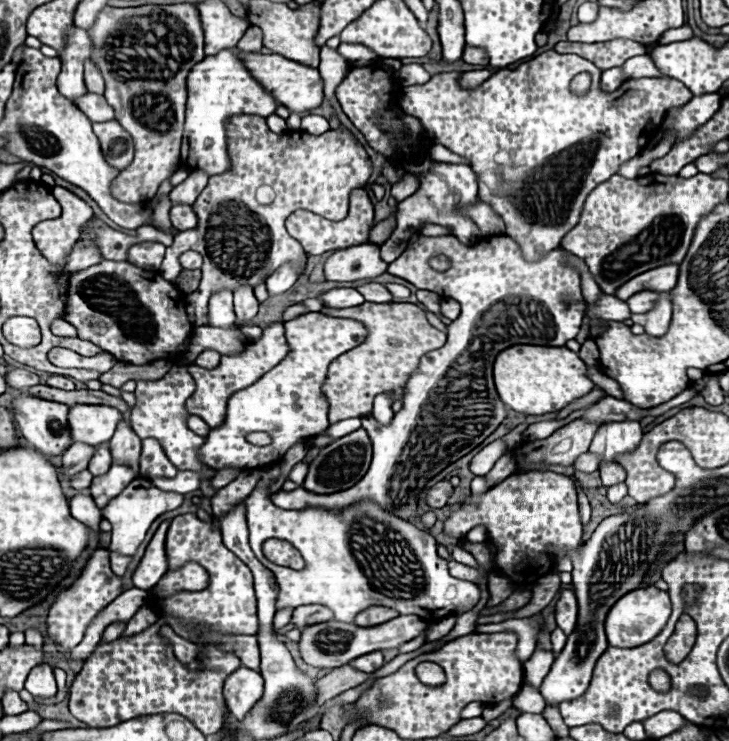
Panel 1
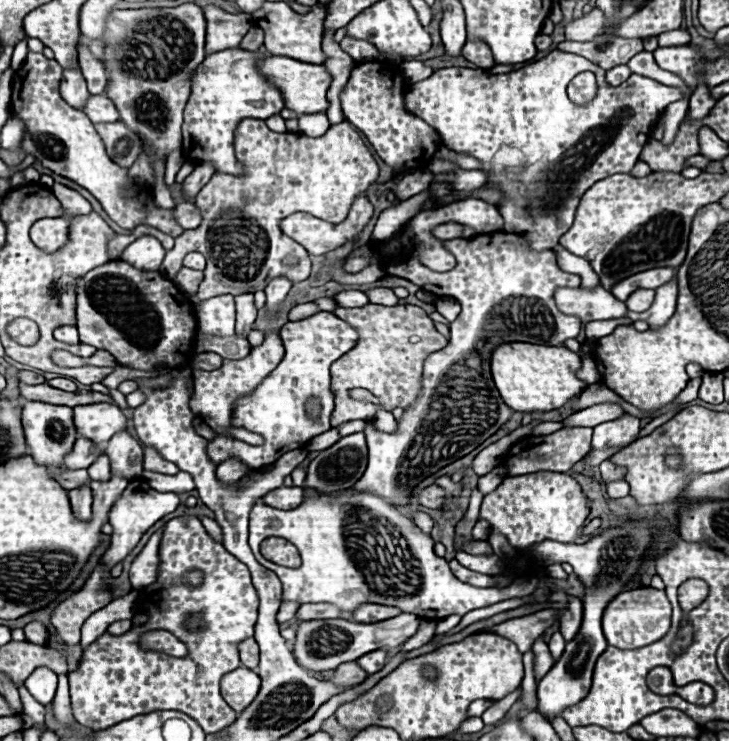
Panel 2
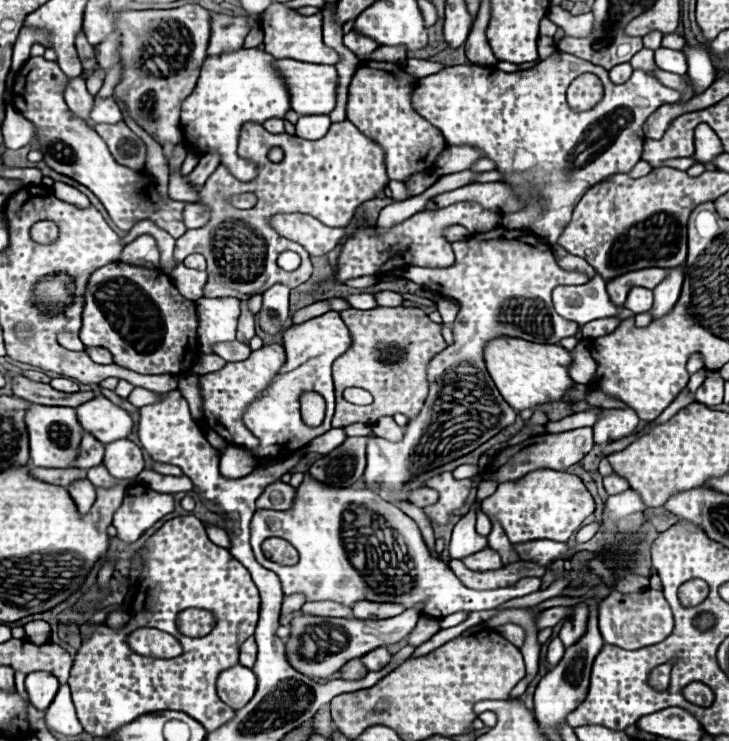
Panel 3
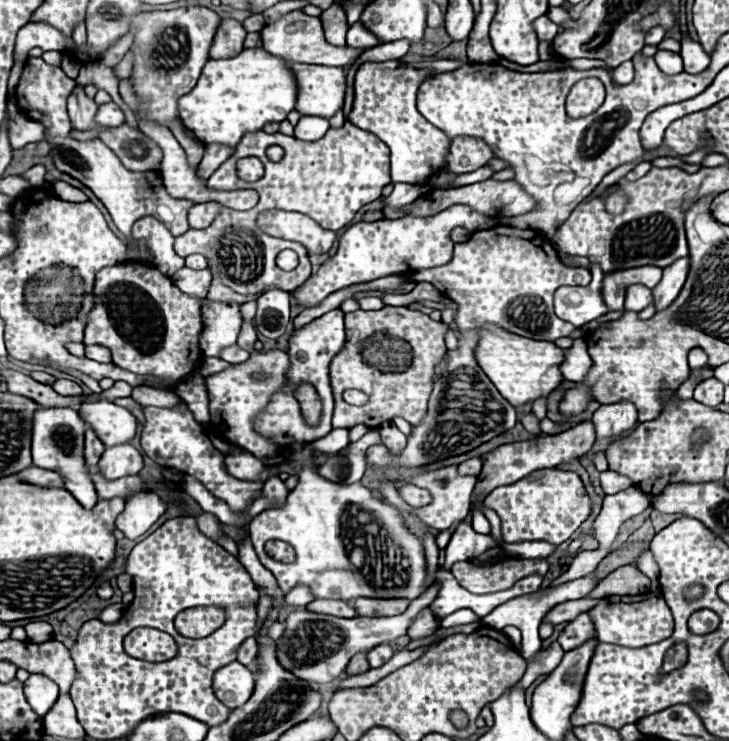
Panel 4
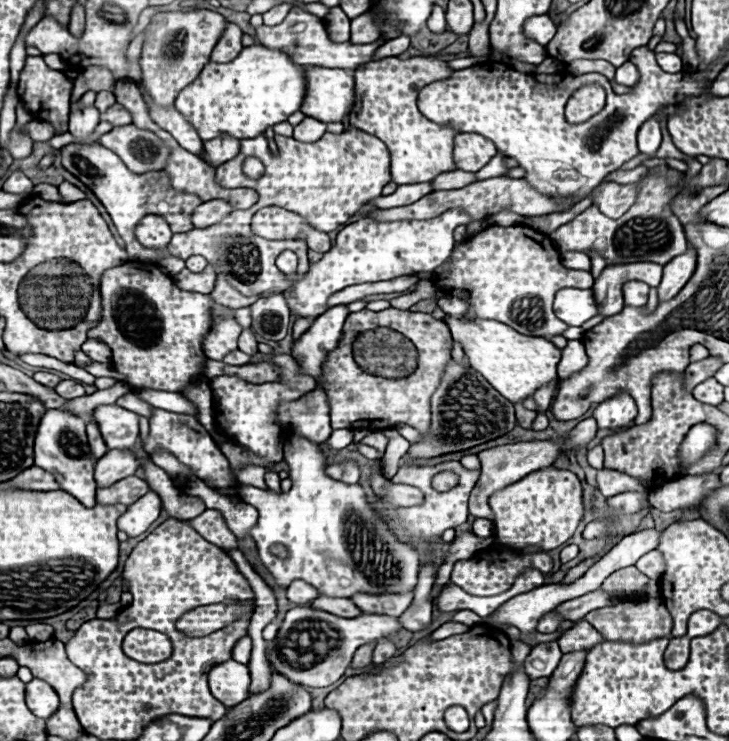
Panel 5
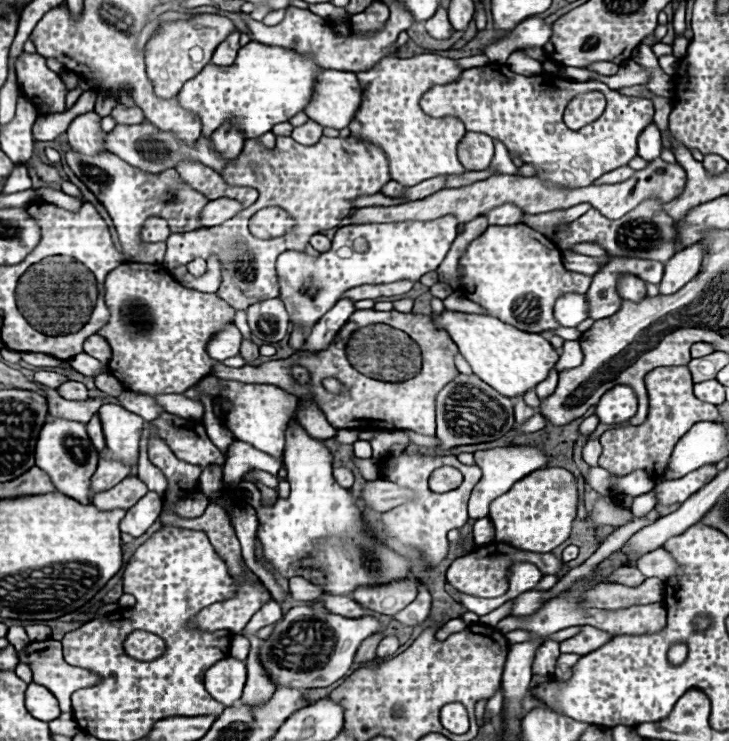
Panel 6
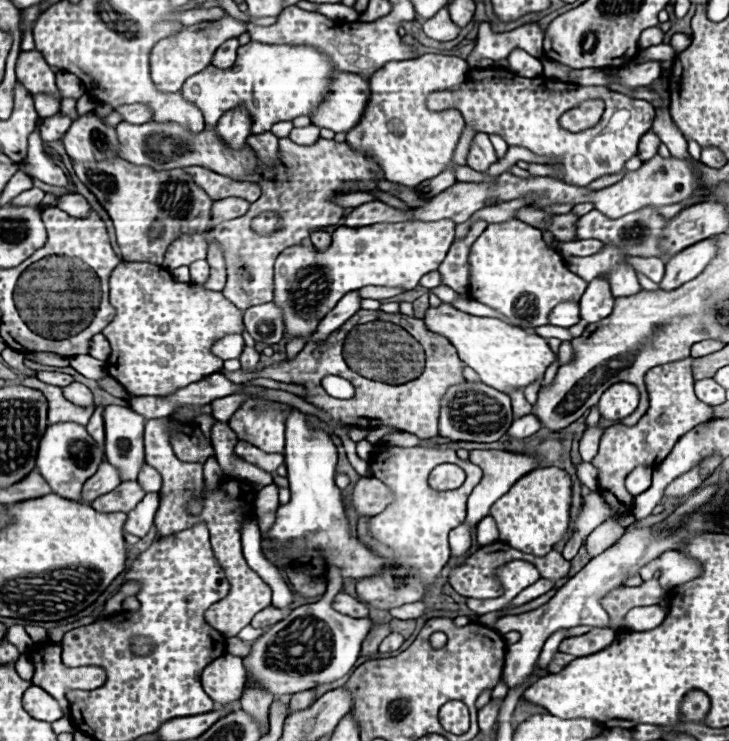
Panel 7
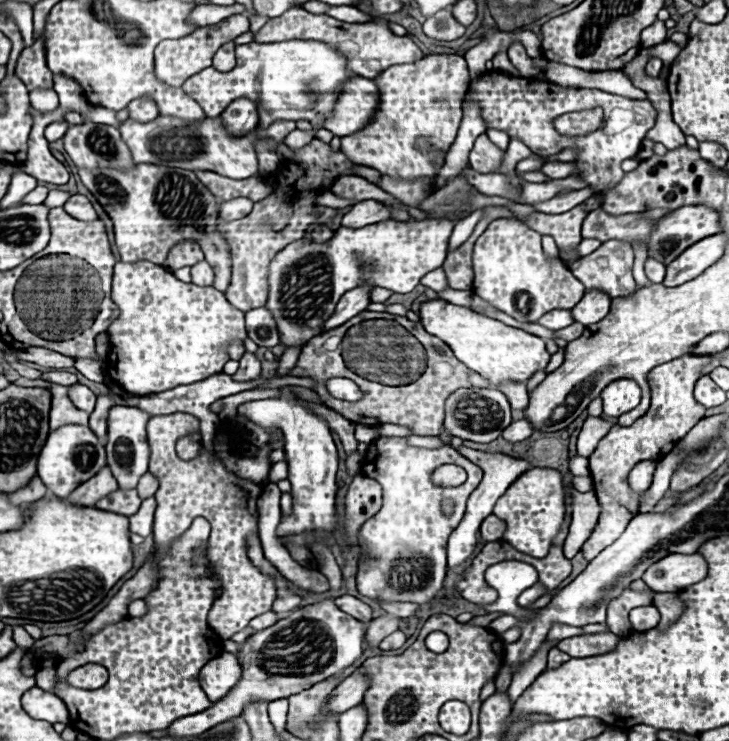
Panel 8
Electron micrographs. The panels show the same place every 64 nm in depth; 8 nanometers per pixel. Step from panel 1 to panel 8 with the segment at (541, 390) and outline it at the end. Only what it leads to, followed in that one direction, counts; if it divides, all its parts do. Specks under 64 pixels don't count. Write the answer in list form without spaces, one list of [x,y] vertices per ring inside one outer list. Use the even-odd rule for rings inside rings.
[[[442,298],[422,302],[420,320],[428,334],[446,342],[460,362],[464,362],[470,370],[482,374],[492,386],[504,380],[526,382],[536,370],[546,368],[550,360],[550,354],[546,352],[542,338],[528,334],[520,328],[506,326],[504,322],[478,314],[470,308],[454,306]]]

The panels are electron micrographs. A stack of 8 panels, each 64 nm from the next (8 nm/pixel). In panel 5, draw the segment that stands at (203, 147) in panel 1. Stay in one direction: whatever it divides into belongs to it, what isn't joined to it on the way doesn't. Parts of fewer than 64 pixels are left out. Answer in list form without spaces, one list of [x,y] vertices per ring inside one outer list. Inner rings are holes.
[[[256,44],[242,48],[232,62],[208,62],[200,76],[178,94],[176,108],[198,130],[202,140],[212,140],[220,136],[220,132],[234,138],[252,138],[298,112],[304,98],[306,68],[294,64],[292,58],[280,50]],[[253,157],[251,163],[243,164],[243,170],[246,172],[246,176],[250,176],[250,178],[260,178],[260,174],[264,174],[264,165]]]

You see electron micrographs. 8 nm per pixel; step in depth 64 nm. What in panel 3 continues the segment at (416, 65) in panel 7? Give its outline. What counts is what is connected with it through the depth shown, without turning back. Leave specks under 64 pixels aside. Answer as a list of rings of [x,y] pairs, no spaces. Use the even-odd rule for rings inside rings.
[[[364,62],[352,76],[348,90],[346,118],[386,150],[388,176],[398,182],[404,182],[412,174],[430,170],[438,154],[446,148],[446,140],[442,140],[438,128],[434,128],[428,120],[422,120],[422,116],[418,116],[412,108],[416,80],[418,78],[404,72],[400,64]]]

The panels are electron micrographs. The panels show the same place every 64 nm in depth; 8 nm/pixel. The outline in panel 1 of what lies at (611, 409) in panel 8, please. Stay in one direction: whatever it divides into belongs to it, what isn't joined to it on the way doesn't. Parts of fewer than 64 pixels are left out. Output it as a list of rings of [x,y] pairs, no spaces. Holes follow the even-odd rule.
[[[636,420],[606,422],[602,424],[602,428],[598,428],[598,434],[594,434],[590,452],[600,454],[602,462],[614,462],[618,454],[634,450],[640,440],[642,440],[640,422]]]

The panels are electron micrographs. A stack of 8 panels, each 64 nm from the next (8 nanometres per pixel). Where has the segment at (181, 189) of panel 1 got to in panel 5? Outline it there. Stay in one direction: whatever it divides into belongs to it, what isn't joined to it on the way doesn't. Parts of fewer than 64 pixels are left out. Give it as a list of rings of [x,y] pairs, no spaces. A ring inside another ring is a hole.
[[[218,136],[210,142],[204,142],[204,148],[208,152],[208,158],[210,158],[210,166],[216,168],[228,160],[232,160],[238,150],[240,150],[240,140],[234,140],[230,136]]]

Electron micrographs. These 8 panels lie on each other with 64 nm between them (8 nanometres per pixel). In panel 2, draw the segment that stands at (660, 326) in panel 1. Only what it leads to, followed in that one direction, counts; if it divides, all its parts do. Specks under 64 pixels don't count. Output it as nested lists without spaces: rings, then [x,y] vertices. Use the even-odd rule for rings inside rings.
[[[674,278],[674,280],[670,280],[670,284],[664,284],[662,288],[656,290],[656,298],[654,298],[654,304],[650,306],[650,312],[640,312],[640,314],[628,312],[626,318],[646,320],[650,324],[650,328],[658,328],[674,314],[676,298],[678,298],[678,280]]]

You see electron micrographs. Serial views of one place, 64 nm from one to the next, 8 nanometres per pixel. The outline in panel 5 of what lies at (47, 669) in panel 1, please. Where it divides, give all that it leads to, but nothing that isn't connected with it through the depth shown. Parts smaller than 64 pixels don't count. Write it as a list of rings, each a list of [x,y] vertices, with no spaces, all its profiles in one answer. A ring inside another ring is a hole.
[[[38,678],[26,684],[26,704],[30,712],[42,720],[48,720],[60,706],[56,692]]]

